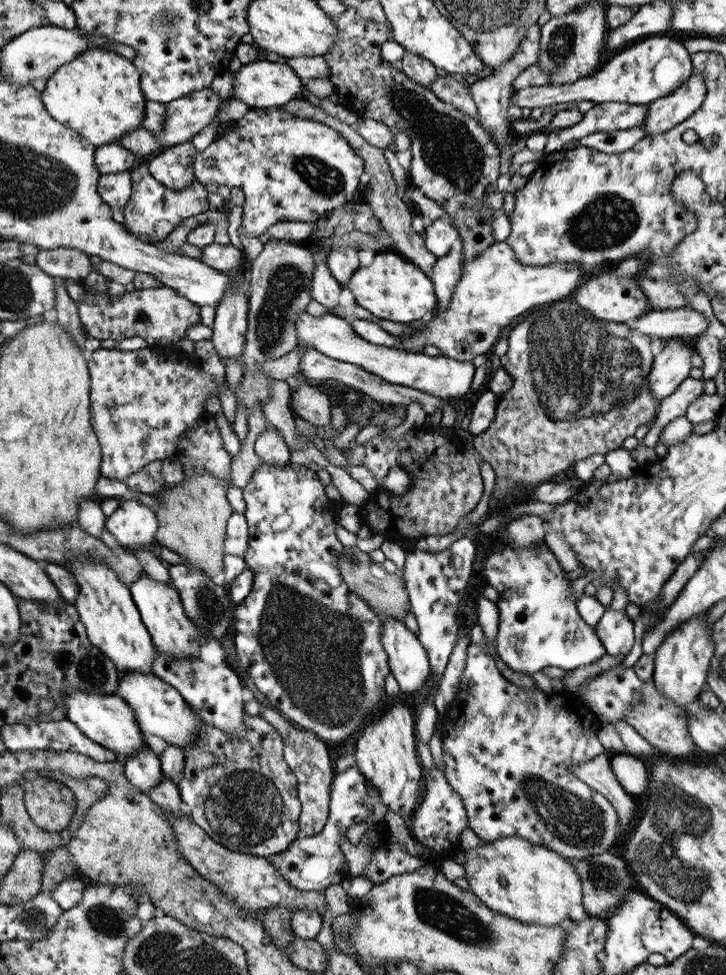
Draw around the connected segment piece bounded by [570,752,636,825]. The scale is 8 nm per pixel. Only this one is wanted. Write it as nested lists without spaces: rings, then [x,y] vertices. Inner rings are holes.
[[[602,752],[596,758],[576,763],[570,767],[574,776],[604,795],[616,809],[622,825],[628,825],[634,816],[636,805],[631,794],[622,788],[611,767],[611,760]]]

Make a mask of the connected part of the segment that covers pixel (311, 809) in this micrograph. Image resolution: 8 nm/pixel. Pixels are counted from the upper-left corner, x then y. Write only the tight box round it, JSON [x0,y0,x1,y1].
[284,726,336,836]

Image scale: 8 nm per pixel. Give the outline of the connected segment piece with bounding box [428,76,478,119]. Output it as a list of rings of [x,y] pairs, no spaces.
[[[437,77],[428,88],[444,103],[448,103],[476,119],[476,112],[478,112],[476,103],[470,97],[464,82],[459,77]]]

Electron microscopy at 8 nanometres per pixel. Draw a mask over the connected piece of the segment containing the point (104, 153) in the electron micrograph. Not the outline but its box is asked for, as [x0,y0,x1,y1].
[96,142,140,175]

